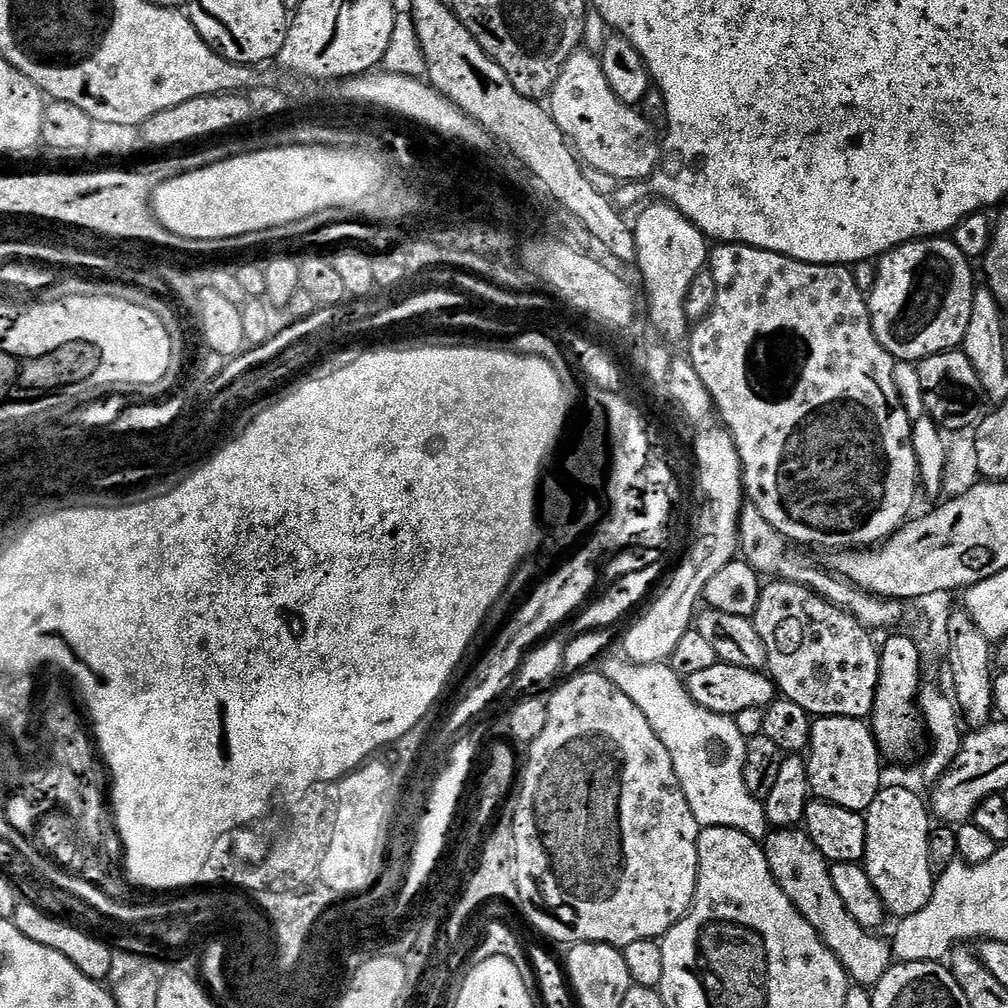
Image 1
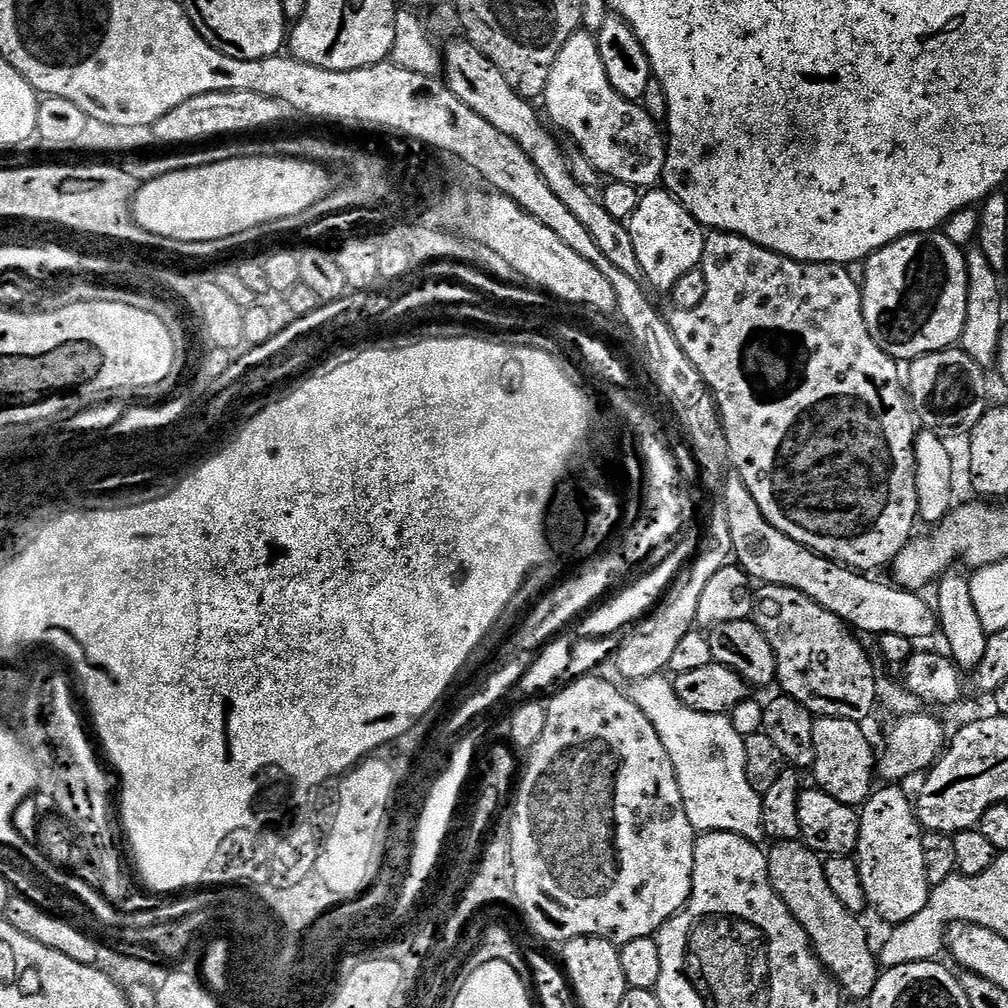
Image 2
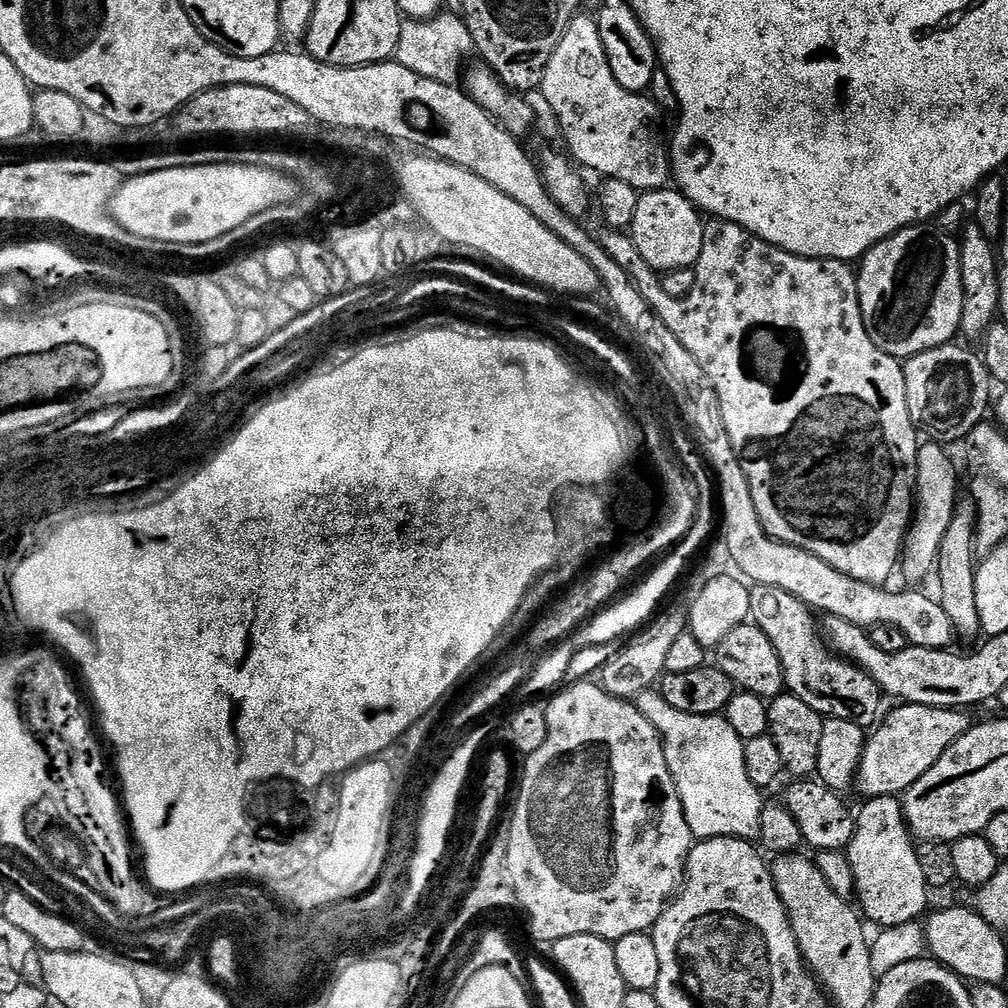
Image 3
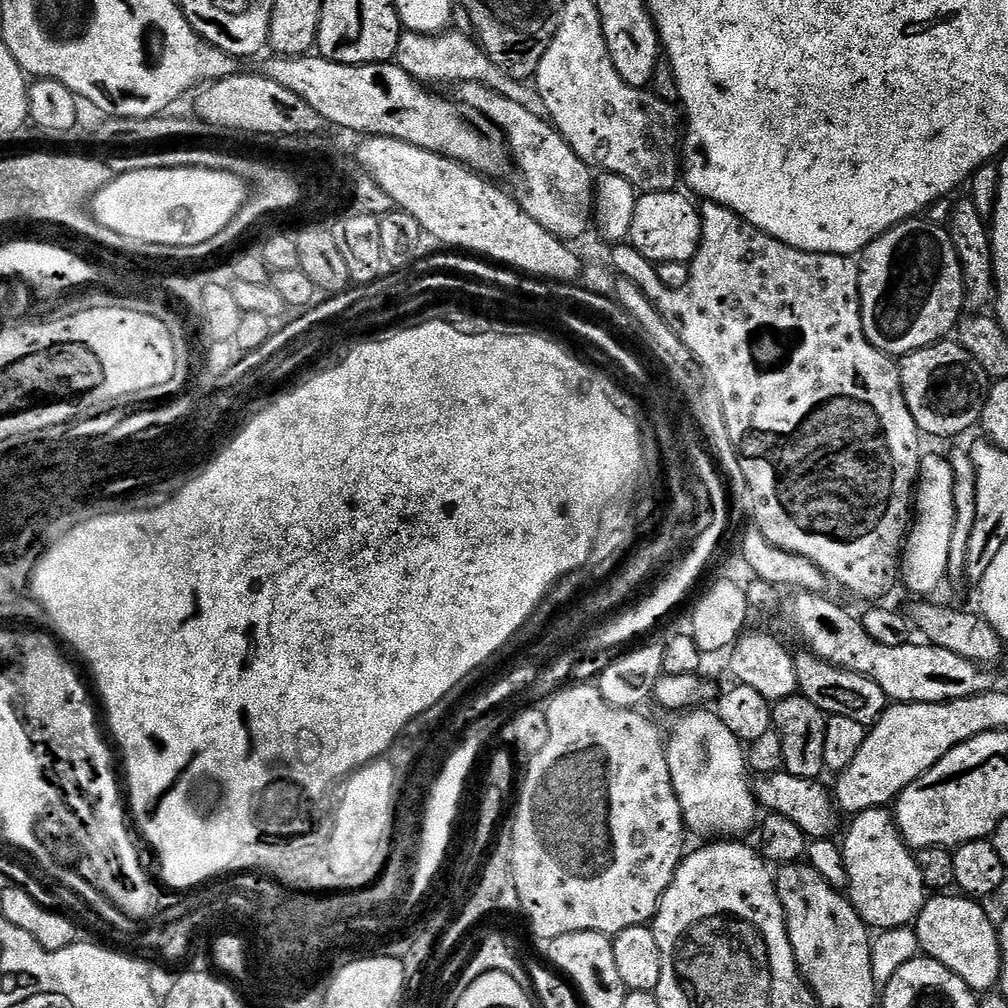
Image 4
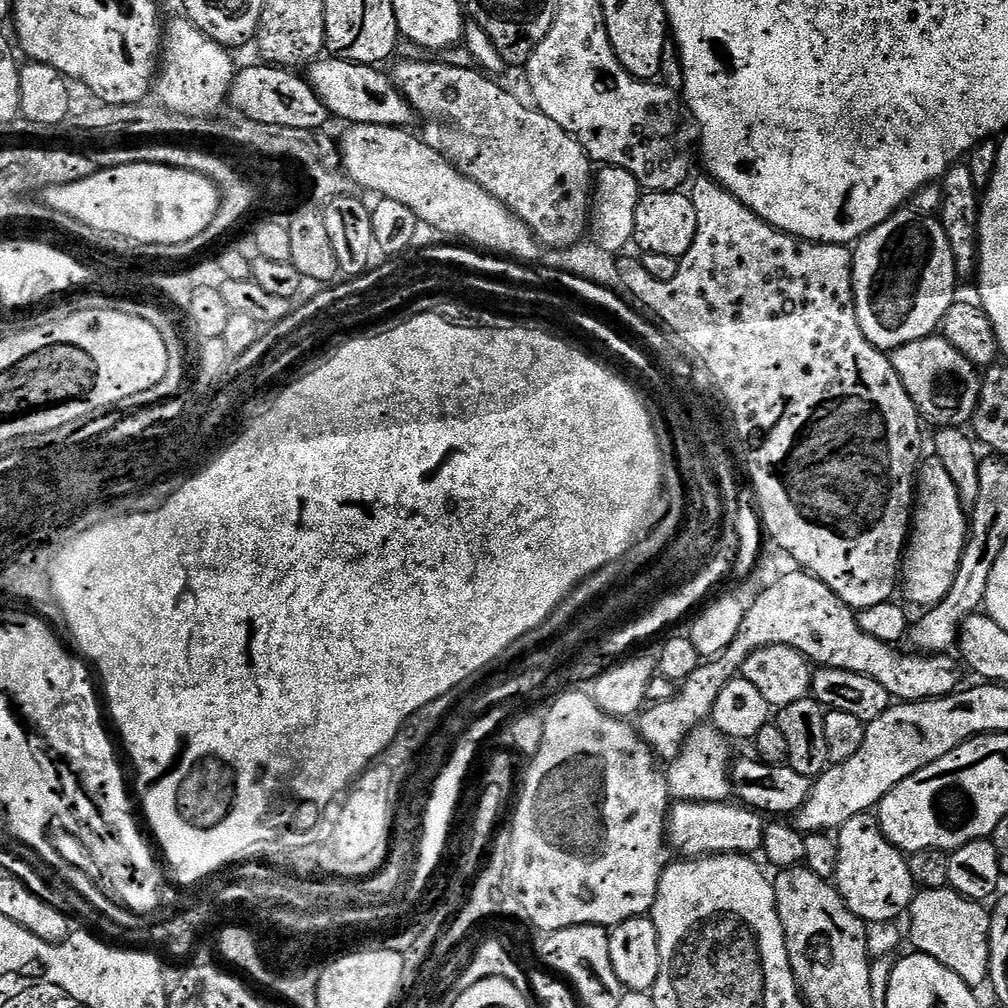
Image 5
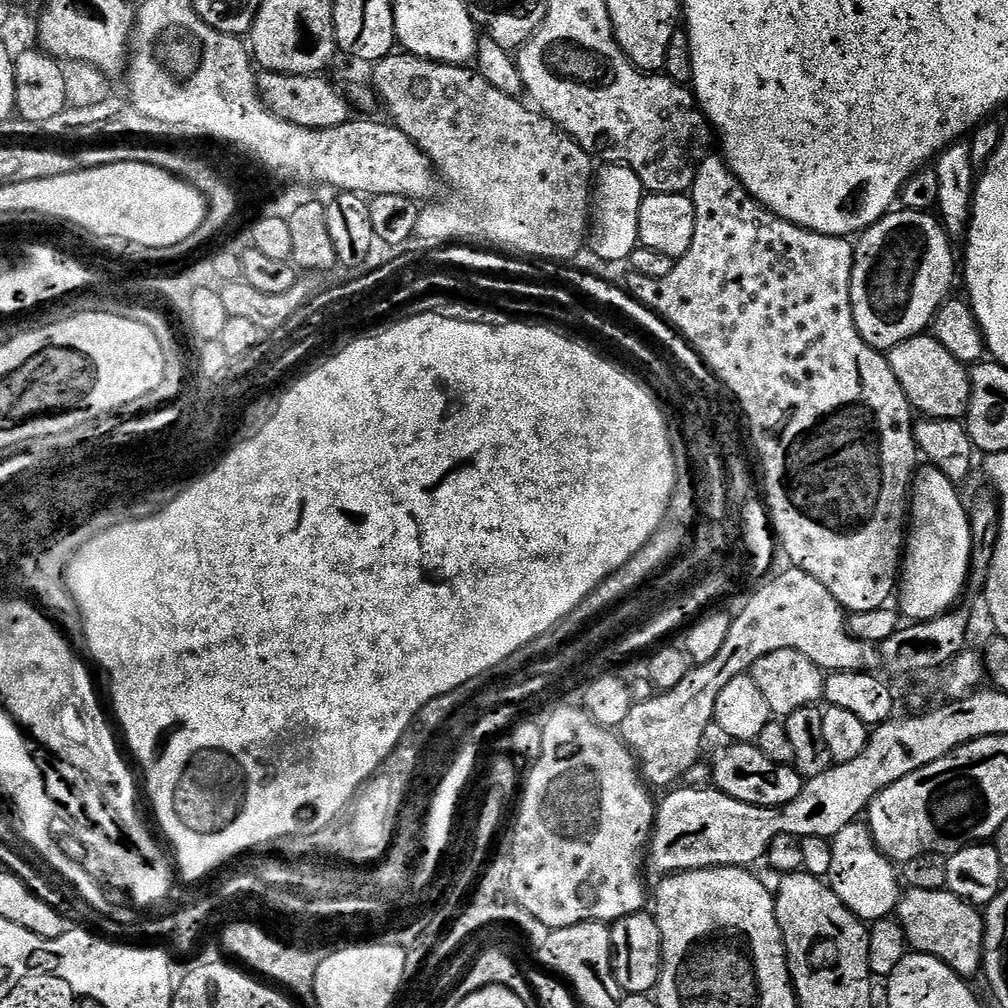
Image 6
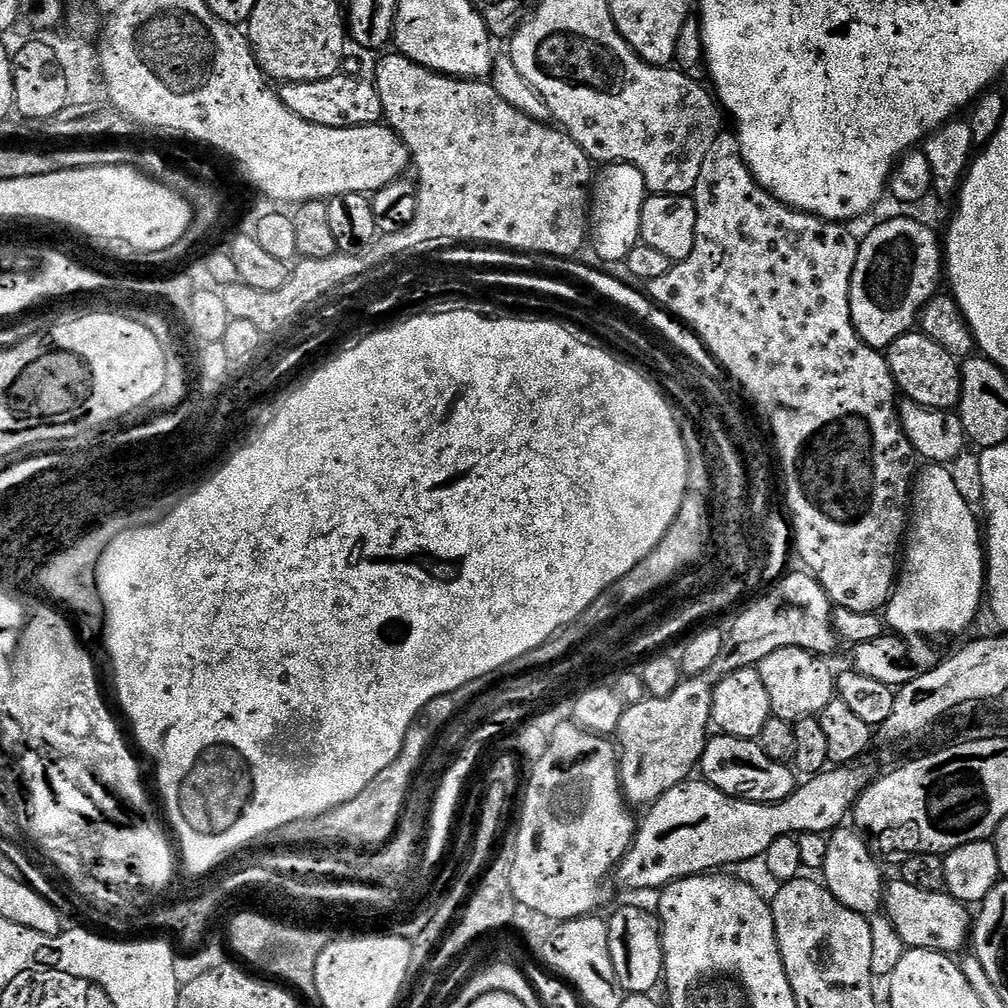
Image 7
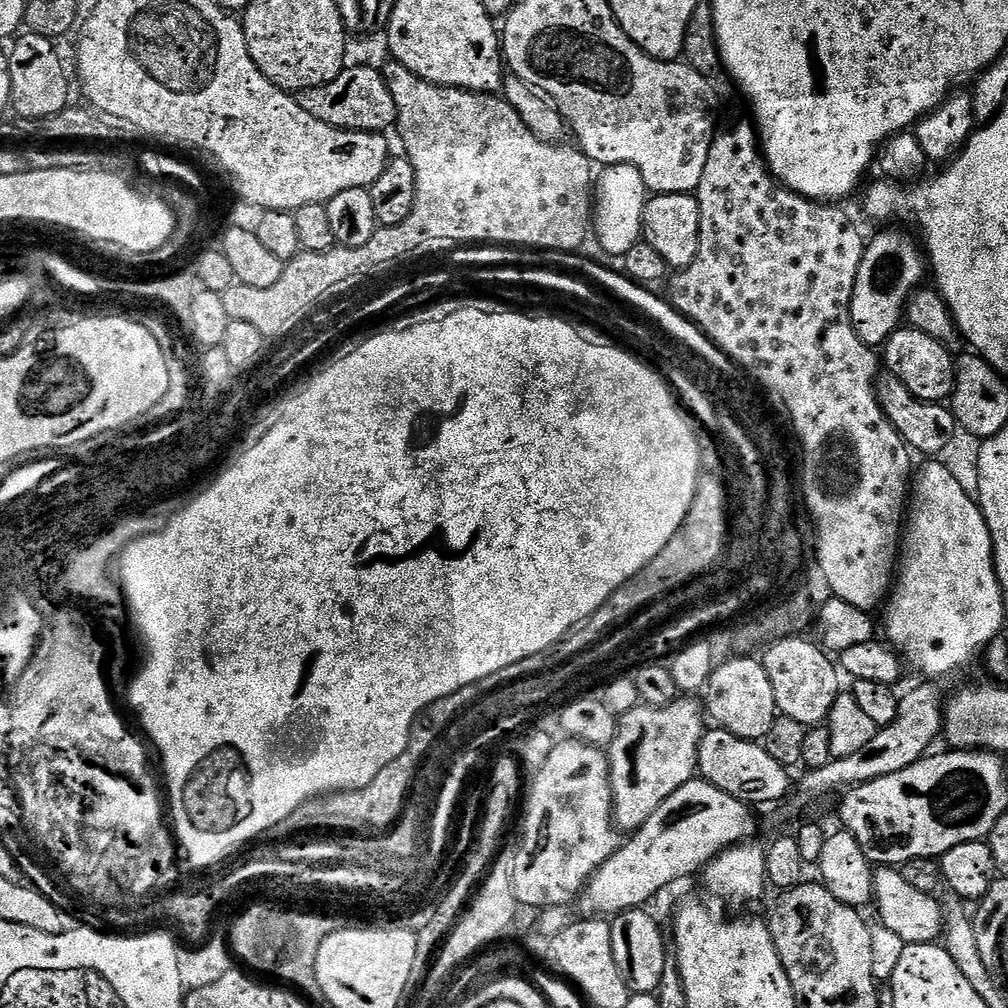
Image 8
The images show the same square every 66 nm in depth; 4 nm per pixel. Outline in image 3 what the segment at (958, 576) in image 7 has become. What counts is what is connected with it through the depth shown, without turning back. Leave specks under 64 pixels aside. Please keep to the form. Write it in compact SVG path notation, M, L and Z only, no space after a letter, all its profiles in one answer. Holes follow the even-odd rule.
M926 442L920 444L920 453L916 459L916 494L914 497L914 519L909 527L908 535L904 541L904 547L902 549L902 572L904 568L904 576L909 580L909 585L920 586L927 576L931 577L933 575L934 569L936 567L936 559L940 557L940 547L942 546L942 538L946 538L946 530L950 530L950 522L952 521L952 515L956 512L956 506L958 503L958 497L956 497L956 468L952 465L952 460L950 457L944 453L945 445L940 442L932 442L936 444L926 444Z

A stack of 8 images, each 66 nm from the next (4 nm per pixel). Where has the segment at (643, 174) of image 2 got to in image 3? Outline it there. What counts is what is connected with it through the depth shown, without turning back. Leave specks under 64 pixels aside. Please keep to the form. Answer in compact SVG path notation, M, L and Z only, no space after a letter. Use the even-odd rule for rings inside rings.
M577 14L570 22L566 34L562 34L562 42L558 42L539 86L561 124L563 143L566 148L568 146L567 151L577 165L585 169L588 167L592 172L601 172L601 177L621 179L640 192L653 192L655 188L665 187L672 171L666 132L664 136L665 113L653 102L651 95L627 92L618 86L618 78L610 74L606 50L602 50L602 34L598 34L596 17L592 14L584 15Z

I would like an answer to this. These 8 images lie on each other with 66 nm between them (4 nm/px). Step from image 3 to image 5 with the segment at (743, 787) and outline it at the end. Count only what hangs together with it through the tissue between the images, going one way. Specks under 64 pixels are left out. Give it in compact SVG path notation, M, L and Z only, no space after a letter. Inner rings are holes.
M711 722L699 724L686 738L676 760L667 765L669 793L677 801L697 800L698 802L724 802L733 795L732 790L732 756L733 745L728 737L714 727Z

